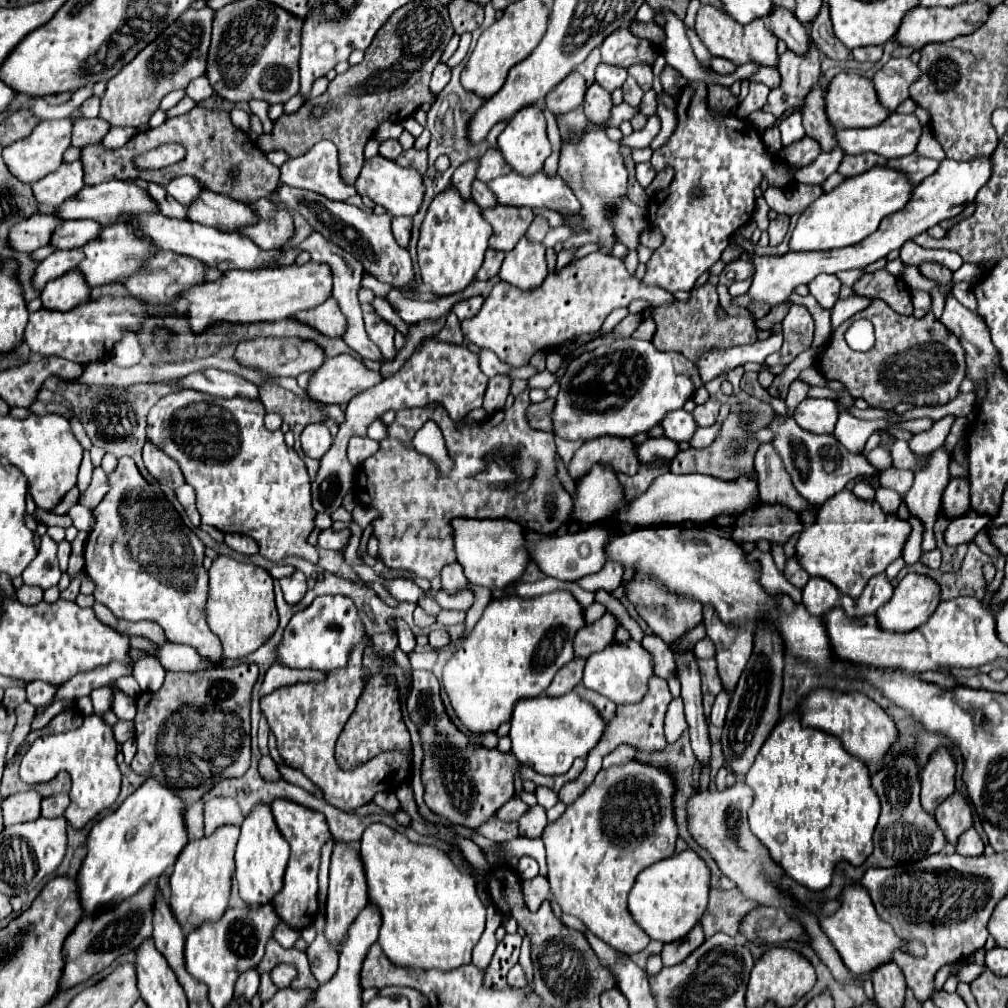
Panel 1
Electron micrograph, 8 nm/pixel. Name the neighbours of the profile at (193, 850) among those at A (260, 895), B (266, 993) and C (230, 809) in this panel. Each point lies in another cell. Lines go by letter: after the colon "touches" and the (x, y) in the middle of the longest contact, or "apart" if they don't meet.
A: touches (234, 854)
B: apart
C: touches (221, 826)

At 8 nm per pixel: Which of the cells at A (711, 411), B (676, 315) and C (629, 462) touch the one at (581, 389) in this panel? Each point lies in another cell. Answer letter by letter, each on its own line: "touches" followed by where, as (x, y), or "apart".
A: touches (693, 420)
B: touches (670, 351)
C: touches (607, 435)

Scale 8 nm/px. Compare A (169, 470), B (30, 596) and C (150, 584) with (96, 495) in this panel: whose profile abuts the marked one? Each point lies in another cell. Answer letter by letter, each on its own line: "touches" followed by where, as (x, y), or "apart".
A: apart
B: apart
C: touches (105, 494)

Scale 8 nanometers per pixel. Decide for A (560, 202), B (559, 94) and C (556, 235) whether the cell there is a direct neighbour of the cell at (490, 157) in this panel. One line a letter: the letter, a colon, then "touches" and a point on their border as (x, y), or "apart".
A: touches (499, 175)
B: apart
C: apart

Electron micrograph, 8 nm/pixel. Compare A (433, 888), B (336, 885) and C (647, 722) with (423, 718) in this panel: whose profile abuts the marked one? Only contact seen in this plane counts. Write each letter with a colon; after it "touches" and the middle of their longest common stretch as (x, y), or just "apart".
A: apart
B: apart
C: touches (574, 779)

